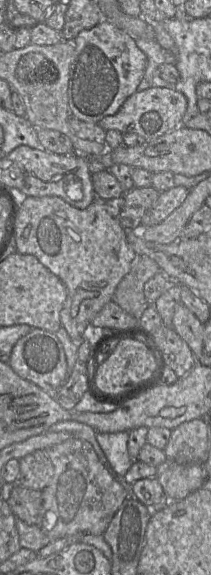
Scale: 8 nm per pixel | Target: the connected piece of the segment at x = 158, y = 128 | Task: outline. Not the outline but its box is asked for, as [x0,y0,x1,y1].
[98,87,187,140]

